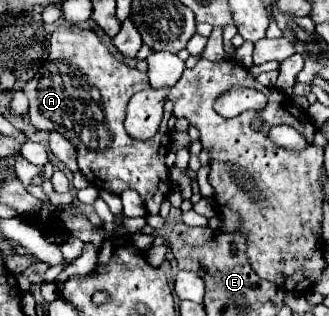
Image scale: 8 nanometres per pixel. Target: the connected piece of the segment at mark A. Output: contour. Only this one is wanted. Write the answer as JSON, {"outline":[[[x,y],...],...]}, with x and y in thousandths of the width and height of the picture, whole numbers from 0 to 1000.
{"outline":[[[179,79],[155,111],[149,187],[119,212],[106,244],[82,256],[70,294],[88,313],[88,383],[112,408],[173,415],[234,472],[240,541],[295,598],[368,611],[410,598],[453,680],[483,674],[483,649],[520,611],[514,535],[502,491],[520,472],[508,383],[520,332],[502,332],[502,364],[477,427],[453,446],[410,446],[374,408],[380,339],[404,294],[453,282],[453,237],[362,193],[307,123],[228,79]]]}

